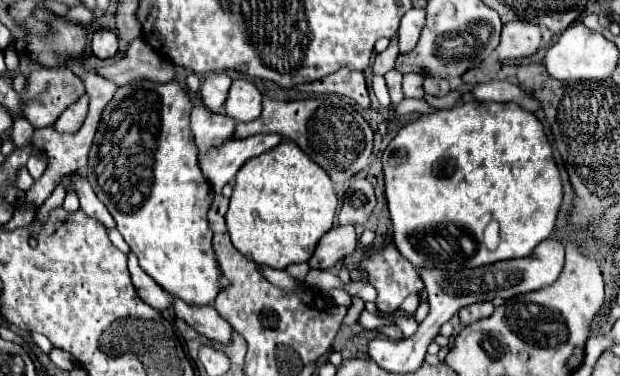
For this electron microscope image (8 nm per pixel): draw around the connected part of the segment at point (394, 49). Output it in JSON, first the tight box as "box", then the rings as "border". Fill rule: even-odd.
{"box":[374,35,400,75],"border":[[[396,35],[390,39],[390,45],[386,51],[382,51],[380,55],[376,55],[374,59],[374,75],[386,75],[390,69],[394,69],[394,61],[400,55],[398,51],[398,43],[396,43]]]}

